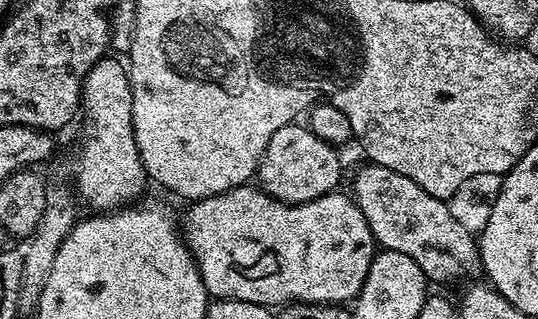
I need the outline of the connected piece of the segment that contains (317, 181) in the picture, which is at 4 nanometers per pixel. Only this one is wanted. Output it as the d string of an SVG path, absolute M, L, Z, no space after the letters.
M300 122L282 126L270 138L258 169L258 184L268 196L284 204L301 204L337 191L340 185L340 156L335 147L326 143L312 129Z

